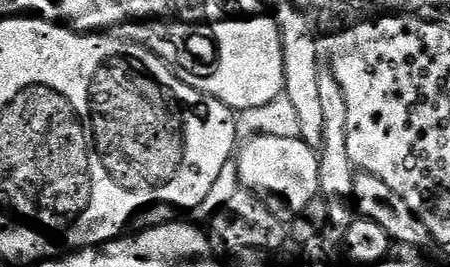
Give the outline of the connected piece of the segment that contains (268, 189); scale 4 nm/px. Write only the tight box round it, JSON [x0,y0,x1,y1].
[235,135,320,224]

